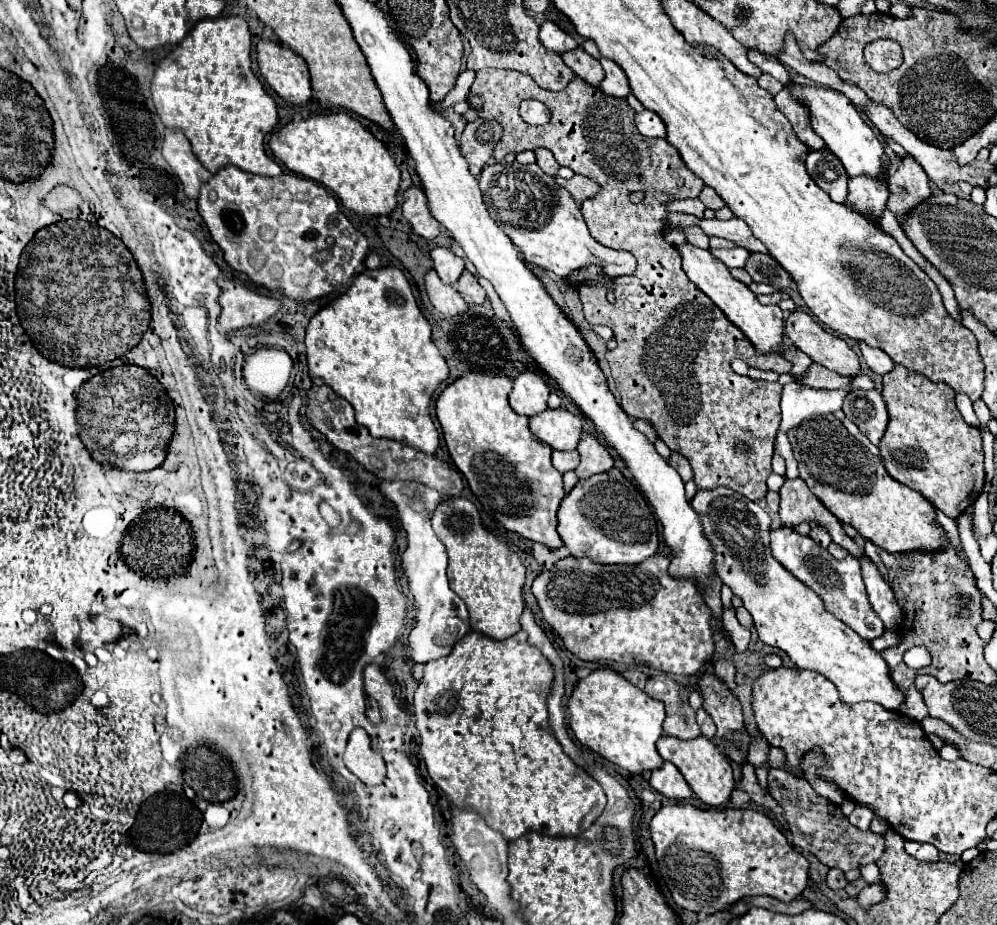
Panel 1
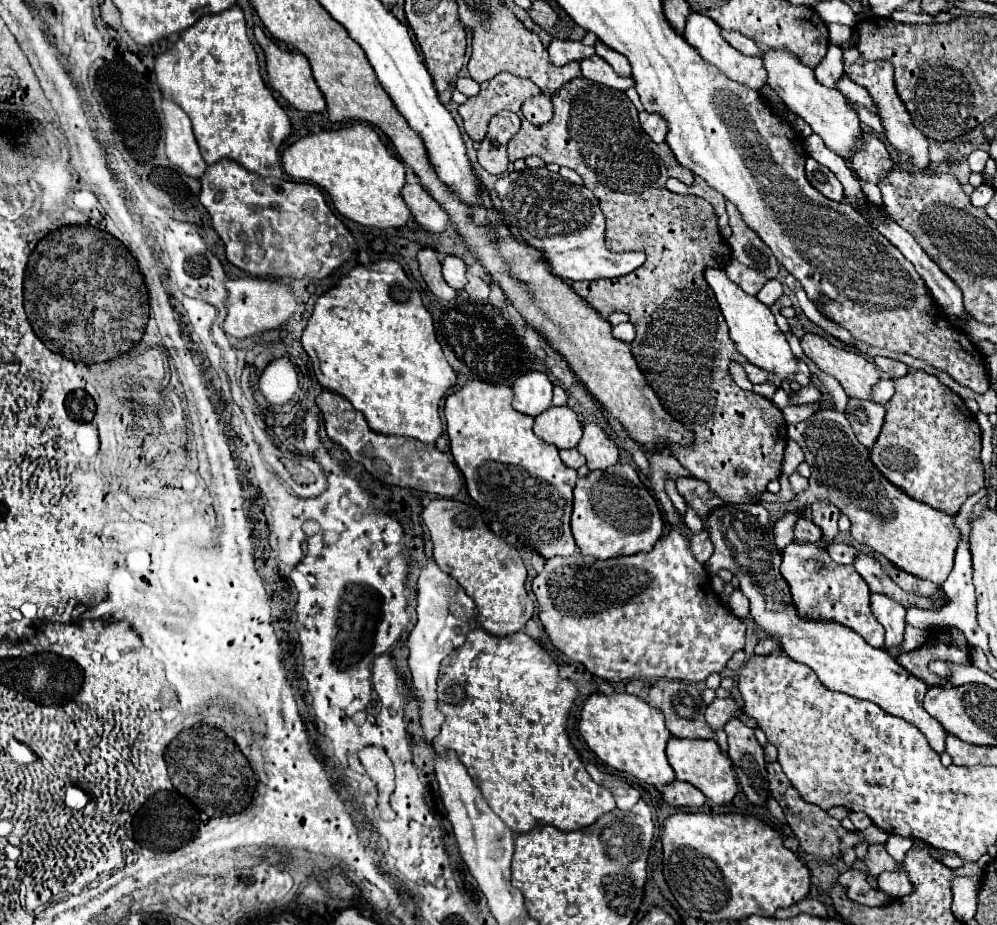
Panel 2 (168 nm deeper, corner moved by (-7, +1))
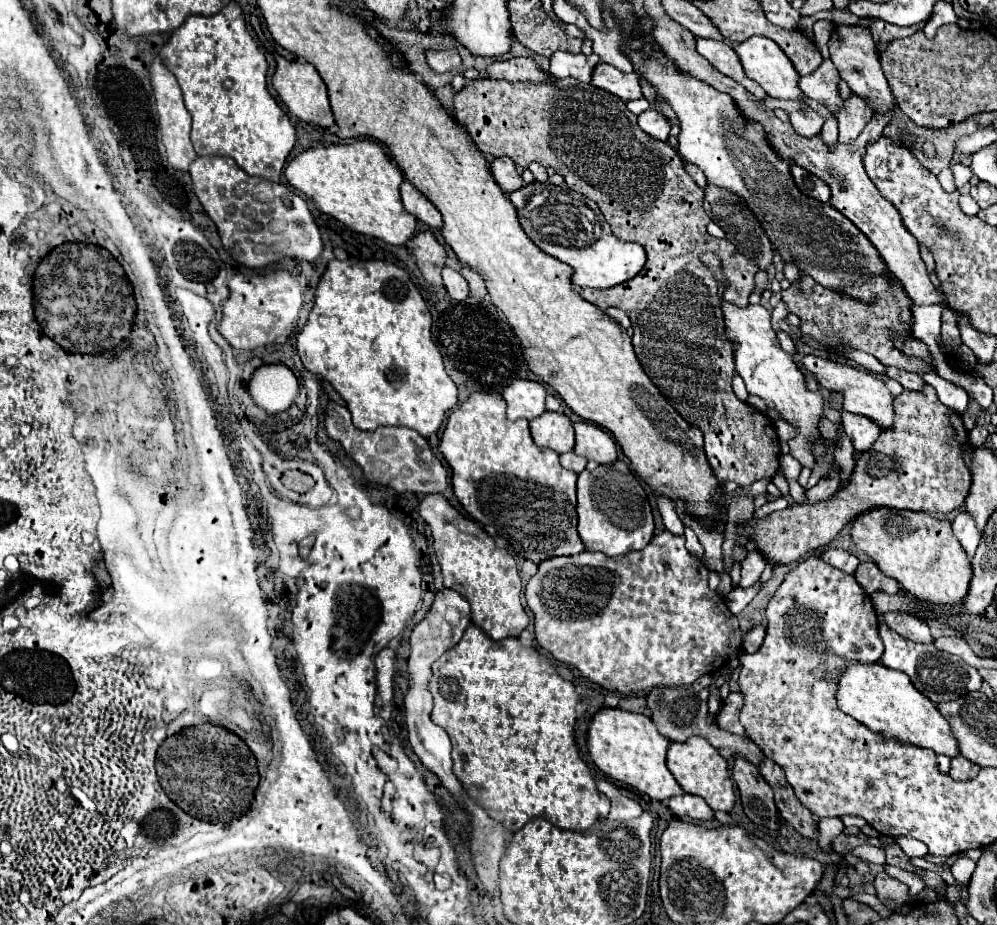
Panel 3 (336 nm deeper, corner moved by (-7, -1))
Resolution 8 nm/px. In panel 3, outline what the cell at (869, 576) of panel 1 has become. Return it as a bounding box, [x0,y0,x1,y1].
[879,614,981,704]

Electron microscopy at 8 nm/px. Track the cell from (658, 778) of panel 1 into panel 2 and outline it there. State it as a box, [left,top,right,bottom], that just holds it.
[663,780,707,808]

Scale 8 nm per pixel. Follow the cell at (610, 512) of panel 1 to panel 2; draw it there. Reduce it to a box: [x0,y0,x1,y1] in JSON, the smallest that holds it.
[571,464,663,560]

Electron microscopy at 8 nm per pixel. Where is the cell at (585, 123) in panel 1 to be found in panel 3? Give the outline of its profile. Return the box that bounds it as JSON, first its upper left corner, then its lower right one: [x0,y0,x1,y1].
[455,78,779,486]

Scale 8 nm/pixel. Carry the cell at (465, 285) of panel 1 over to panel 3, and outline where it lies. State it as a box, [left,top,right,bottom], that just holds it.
[461,266,487,298]

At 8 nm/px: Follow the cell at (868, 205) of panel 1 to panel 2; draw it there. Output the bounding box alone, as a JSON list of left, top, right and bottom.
[851,132,895,184]

